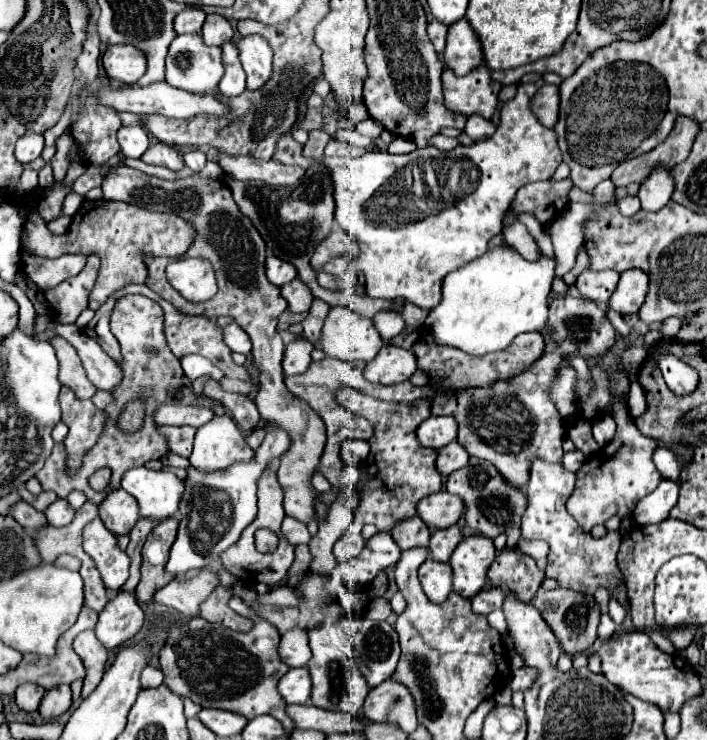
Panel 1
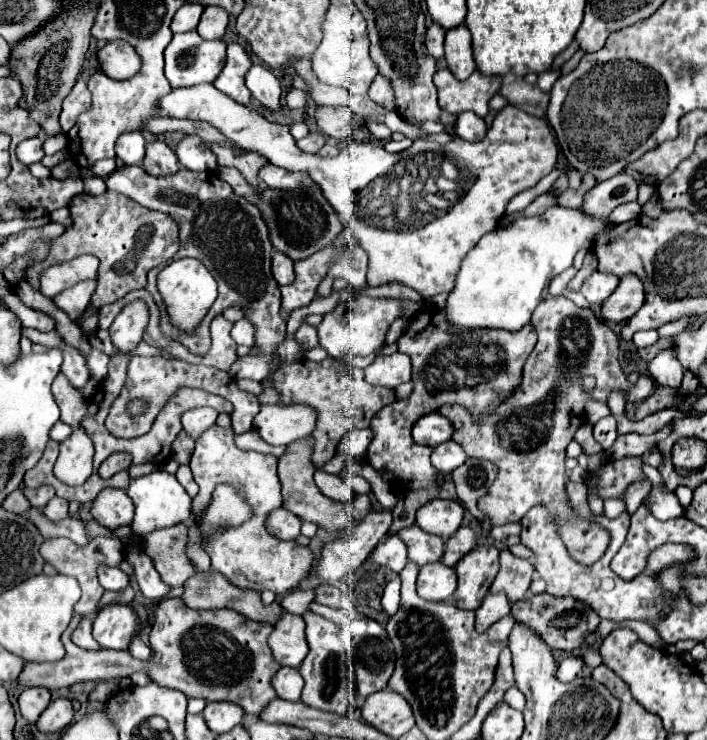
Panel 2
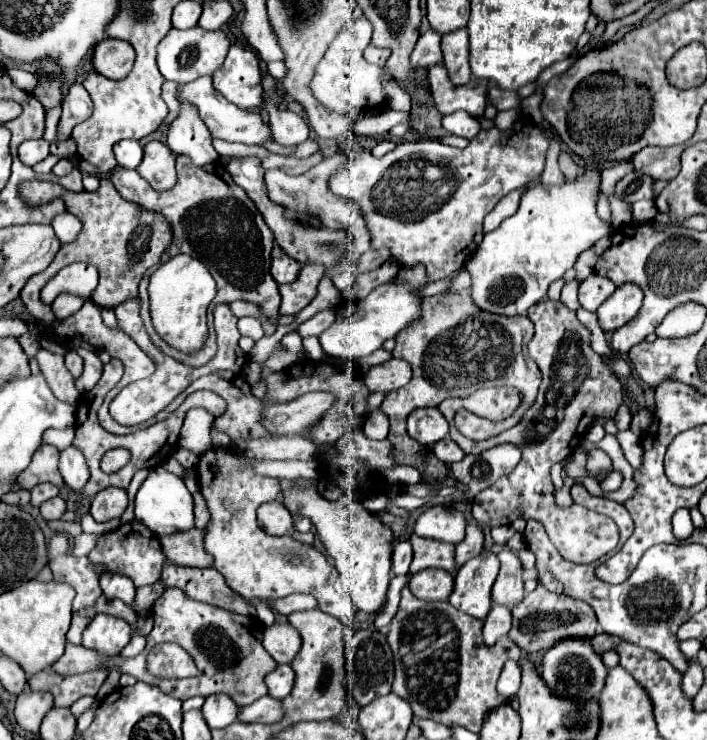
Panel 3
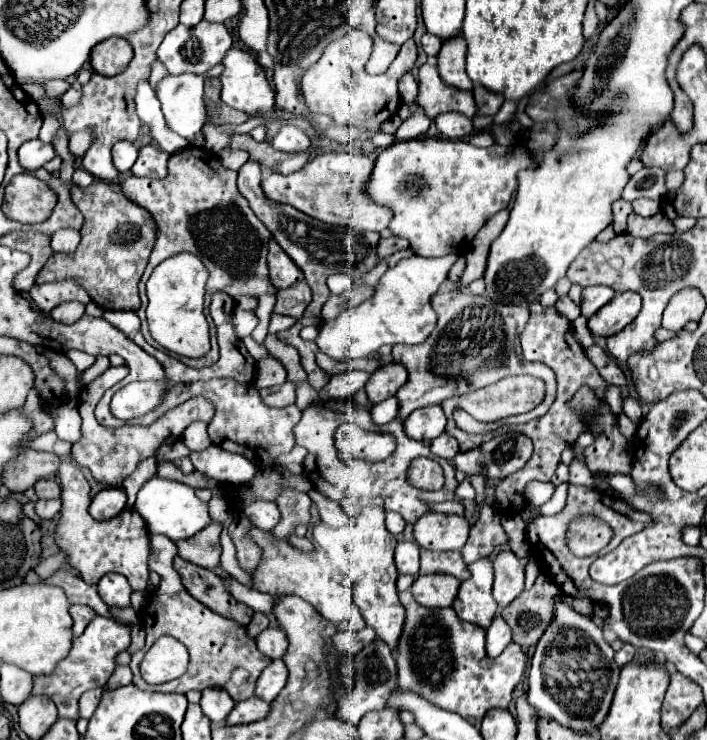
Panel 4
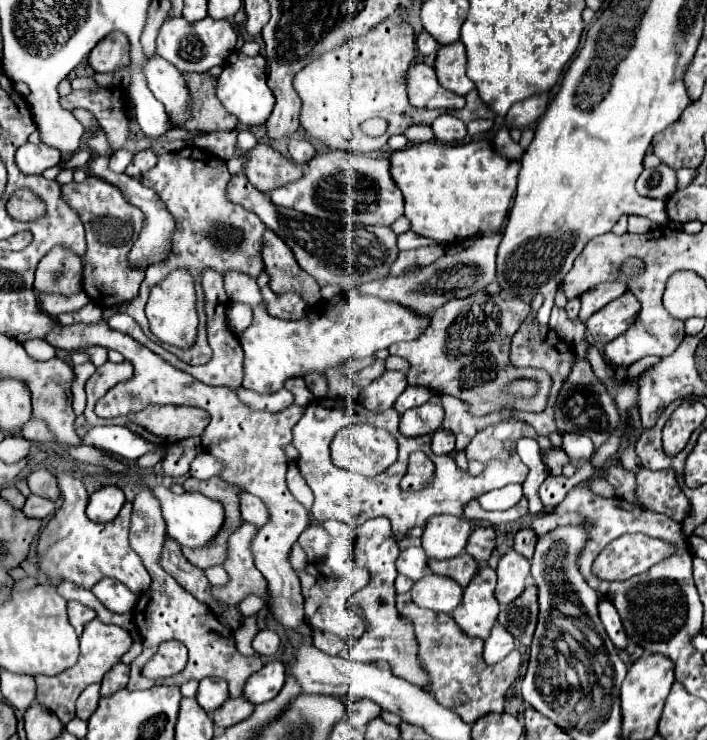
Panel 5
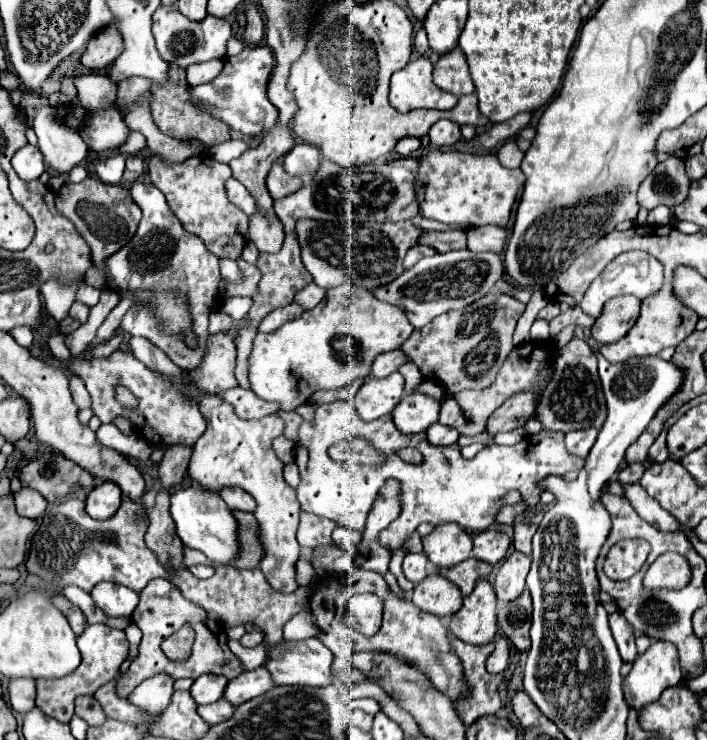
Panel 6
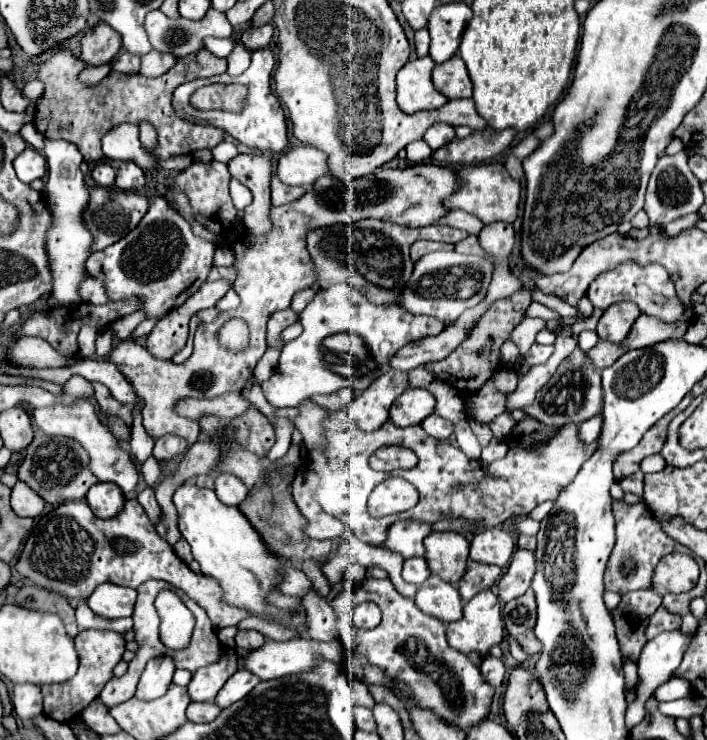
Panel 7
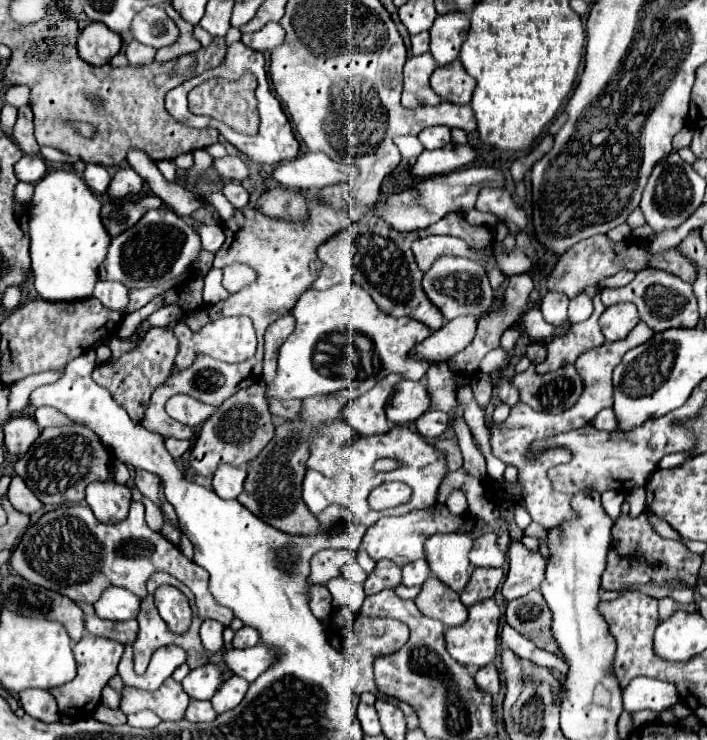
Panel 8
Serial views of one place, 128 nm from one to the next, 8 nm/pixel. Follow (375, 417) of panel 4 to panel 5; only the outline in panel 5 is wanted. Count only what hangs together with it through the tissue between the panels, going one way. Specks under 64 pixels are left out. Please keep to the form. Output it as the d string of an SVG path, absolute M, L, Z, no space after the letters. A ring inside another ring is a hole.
M406 388L404 390L404 394L394 402L394 410L398 412L398 414L404 414L408 408L414 408L414 406L418 406L418 404L424 404L424 402L428 402L428 400L436 400L436 396L432 396L432 392L426 392L424 388L420 390L420 388Z

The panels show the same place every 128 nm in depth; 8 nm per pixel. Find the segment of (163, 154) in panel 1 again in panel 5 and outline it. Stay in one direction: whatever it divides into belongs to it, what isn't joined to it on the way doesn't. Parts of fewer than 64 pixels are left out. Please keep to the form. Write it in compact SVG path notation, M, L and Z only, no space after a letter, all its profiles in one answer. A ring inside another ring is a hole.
M140 150L140 152L134 156L134 160L130 162L130 166L126 168L126 174L138 178L138 176L142 176L144 172L148 172L152 166L156 166L156 162L158 162L158 156L156 156L152 150Z

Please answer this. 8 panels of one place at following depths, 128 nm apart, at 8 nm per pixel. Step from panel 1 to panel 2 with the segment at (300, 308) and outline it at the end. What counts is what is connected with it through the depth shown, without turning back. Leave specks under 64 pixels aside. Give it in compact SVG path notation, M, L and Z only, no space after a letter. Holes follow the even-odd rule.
M328 246L324 250L318 250L306 260L296 262L296 280L290 286L282 286L282 310L292 312L296 308L308 306L314 296L316 288L322 282L322 278L328 274L330 266L338 260L338 250L334 246Z

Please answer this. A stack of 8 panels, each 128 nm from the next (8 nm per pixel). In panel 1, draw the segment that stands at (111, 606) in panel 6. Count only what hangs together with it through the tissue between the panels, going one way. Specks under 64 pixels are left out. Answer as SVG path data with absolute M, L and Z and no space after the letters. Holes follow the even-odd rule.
M100 518L92 520L84 528L84 552L94 558L102 580L108 590L120 590L120 586L128 580L130 558L124 550L118 548L116 536L106 530ZM146 666L142 670L142 688L156 688L162 684L162 672L158 668L152 668L152 666Z

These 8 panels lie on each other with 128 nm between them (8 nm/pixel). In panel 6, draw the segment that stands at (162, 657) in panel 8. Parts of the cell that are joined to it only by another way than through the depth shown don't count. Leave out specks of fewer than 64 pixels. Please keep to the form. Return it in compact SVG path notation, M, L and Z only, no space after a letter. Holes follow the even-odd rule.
M156 674L136 686L134 692L128 696L128 702L144 710L148 716L158 716L168 708L168 702L172 700L172 684L174 680L170 676Z

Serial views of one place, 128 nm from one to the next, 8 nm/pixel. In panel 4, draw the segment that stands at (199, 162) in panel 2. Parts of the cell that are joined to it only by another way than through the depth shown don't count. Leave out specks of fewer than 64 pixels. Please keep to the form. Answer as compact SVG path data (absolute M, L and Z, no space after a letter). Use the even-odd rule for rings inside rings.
M198 74L166 76L158 84L156 96L162 102L166 124L188 144L196 142L196 134L202 130L202 124L206 120L202 86L204 76Z

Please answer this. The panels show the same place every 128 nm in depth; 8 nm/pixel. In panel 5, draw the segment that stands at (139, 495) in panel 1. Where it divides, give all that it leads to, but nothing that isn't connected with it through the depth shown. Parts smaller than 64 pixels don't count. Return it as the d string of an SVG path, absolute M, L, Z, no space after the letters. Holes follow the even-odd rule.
M156 484L150 488L150 492L158 498L160 502L160 510L162 510L162 518L166 522L166 532L170 538L174 538L180 546L188 546L188 548L196 548L196 546L206 546L216 532L220 530L222 522L224 522L224 510L220 506L220 502L210 500L198 492L184 492L184 494L174 494L168 486L164 484Z

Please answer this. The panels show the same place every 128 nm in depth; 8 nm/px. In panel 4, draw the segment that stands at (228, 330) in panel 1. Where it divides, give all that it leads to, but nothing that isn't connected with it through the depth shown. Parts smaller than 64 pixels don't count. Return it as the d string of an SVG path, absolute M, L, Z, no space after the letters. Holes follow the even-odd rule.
M234 312L234 330L238 338L246 338L258 326L258 318L254 312Z

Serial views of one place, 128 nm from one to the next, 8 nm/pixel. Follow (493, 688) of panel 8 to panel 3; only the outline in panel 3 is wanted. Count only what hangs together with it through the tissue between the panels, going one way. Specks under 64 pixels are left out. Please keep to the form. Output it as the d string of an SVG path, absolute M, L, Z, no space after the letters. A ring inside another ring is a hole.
M492 604L492 610L488 612L488 618L484 620L484 628L482 628L484 644L492 646L500 636L508 634L510 622L512 622L510 608L500 606L500 604Z

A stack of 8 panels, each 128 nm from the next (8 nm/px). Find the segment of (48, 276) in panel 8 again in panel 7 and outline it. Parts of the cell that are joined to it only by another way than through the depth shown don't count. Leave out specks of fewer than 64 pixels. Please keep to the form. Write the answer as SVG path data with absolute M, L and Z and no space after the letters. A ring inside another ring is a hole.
M44 138L44 158L48 164L48 182L44 186L44 200L48 202L52 216L54 216L54 226L48 230L48 258L50 258L50 268L52 268L52 298L56 298L62 306L68 304L78 304L78 284L86 276L84 262L90 256L90 244L92 244L92 234L84 228L82 224L82 210L88 204L88 190L84 186L84 176L80 172L82 164L82 154L76 146L64 140L50 140Z

